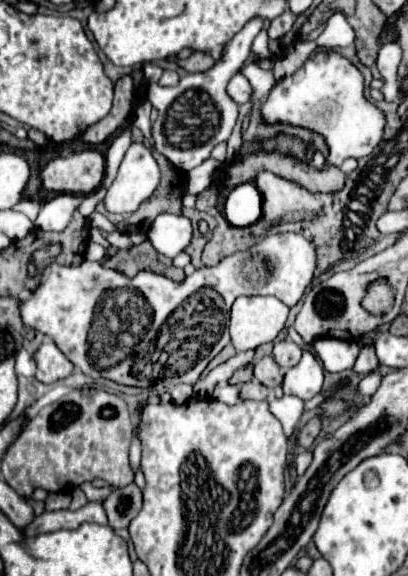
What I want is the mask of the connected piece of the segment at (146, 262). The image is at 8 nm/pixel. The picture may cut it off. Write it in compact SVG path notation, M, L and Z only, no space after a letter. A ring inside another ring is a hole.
M146 240L140 246L134 246L130 250L118 250L114 256L102 260L104 268L112 268L122 272L128 278L134 278L140 270L152 270L156 274L162 274L170 280L182 282L184 280L184 270L176 266L166 266L158 260L158 252L152 248L152 244Z

